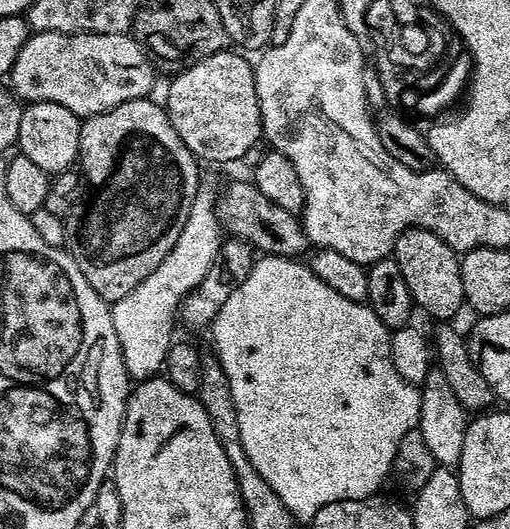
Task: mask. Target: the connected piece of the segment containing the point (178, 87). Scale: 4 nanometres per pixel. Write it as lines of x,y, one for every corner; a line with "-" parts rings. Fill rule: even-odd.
230,49
222,50
219,54
193,64
188,70
179,71
170,79
171,87
167,90
165,109
177,136
181,136
185,148
189,148
189,152
204,163
205,161
238,163
239,158
249,148
260,145
263,138
263,117
252,63
250,61
247,63
242,58
244,57
242,53
239,53
240,55
231,53

